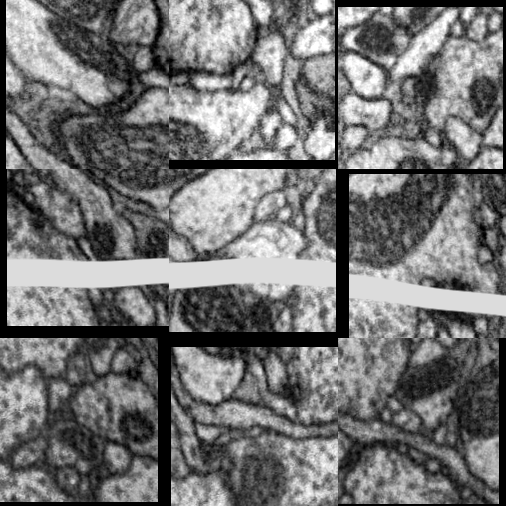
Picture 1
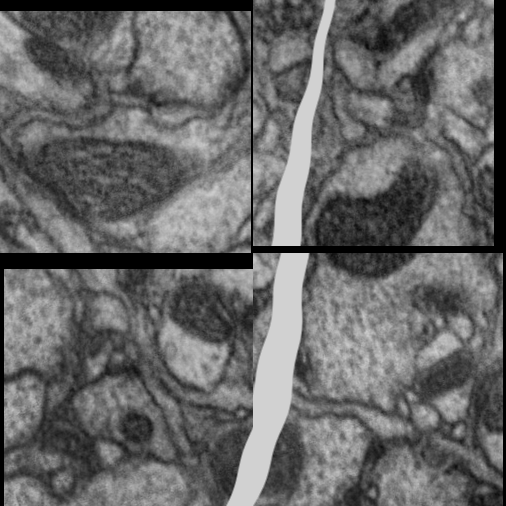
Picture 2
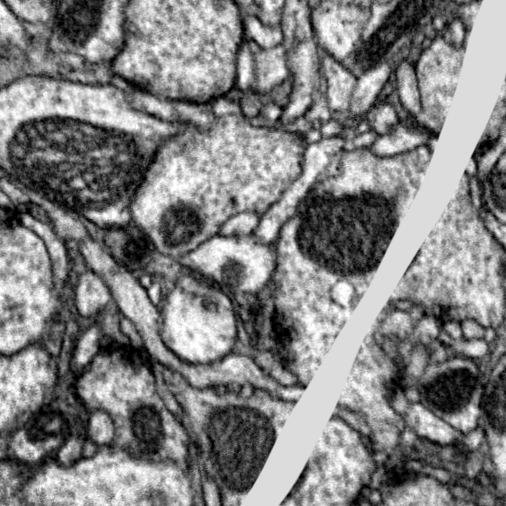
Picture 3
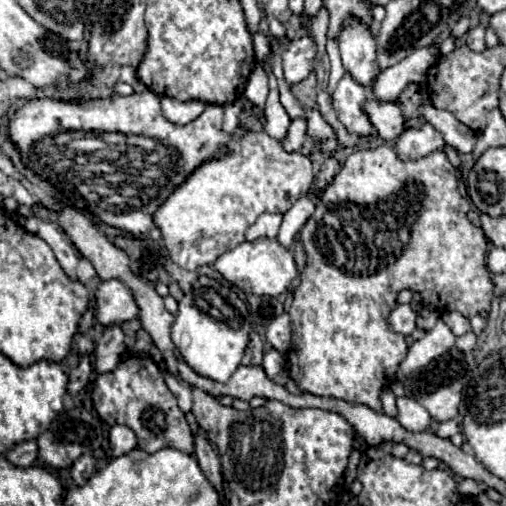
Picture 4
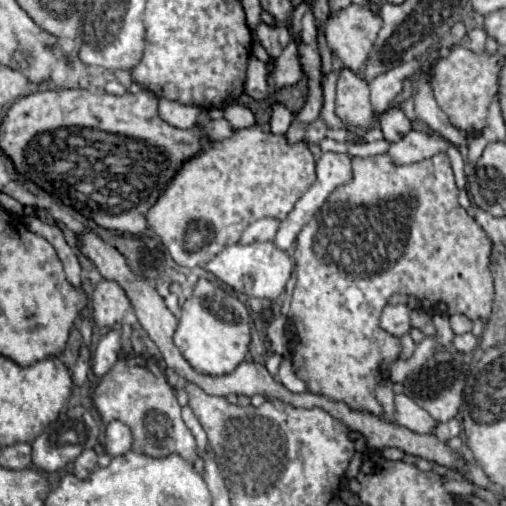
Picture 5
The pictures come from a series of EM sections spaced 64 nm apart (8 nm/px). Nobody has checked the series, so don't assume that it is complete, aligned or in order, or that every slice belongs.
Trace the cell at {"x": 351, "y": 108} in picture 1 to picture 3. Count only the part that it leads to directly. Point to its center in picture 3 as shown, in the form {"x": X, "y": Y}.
{"x": 386, "y": 121}

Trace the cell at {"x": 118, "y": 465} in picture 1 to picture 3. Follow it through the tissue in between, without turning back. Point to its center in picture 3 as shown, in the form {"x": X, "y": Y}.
{"x": 100, "y": 429}

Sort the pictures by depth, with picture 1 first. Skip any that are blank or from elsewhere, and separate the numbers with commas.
1, 2, 4, 5, 3

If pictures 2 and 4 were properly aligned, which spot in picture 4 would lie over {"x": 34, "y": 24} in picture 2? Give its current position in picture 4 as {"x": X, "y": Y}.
{"x": 46, "y": 16}

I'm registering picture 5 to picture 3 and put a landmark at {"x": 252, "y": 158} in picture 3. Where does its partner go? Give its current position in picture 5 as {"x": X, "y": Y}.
{"x": 267, "y": 166}

